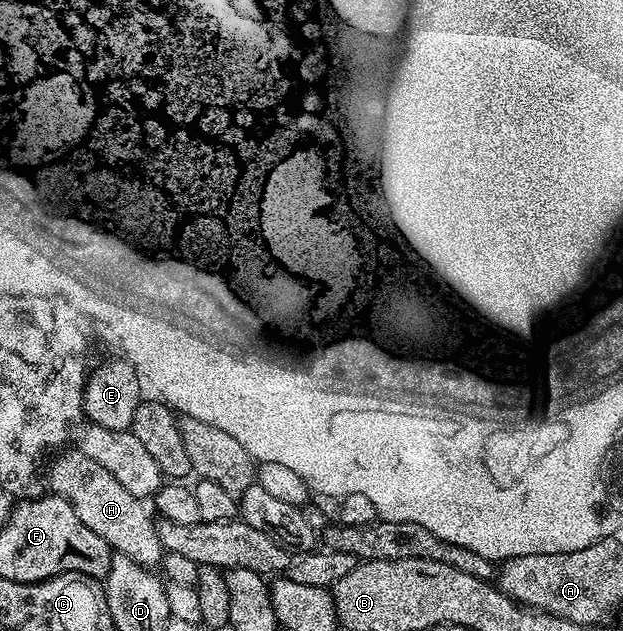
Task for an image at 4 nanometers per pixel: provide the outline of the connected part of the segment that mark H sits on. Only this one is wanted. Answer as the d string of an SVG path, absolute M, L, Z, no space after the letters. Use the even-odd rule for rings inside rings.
M77 447L71 448L71 453L66 452L59 452L55 456L59 457L50 465L49 492L74 506L76 515L80 515L80 523L96 531L100 539L110 544L114 553L128 555L128 559L147 567L161 566L164 550L147 502L132 495L132 491L127 491L109 471L104 471L100 463L88 459L88 455L81 453Z

